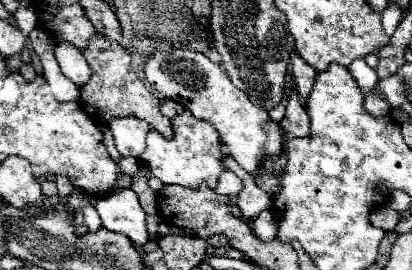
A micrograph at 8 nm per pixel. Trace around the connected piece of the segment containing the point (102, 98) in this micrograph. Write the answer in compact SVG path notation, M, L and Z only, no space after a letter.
M93 35L93 39L89 39L89 45L83 51L83 55L85 55L93 75L87 81L87 85L81 87L79 105L97 125L107 125L111 119L117 119L117 117L139 117L139 119L147 121L155 131L159 131L165 139L173 137L171 119L161 115L157 97L137 79L135 71L131 71L131 57L121 45L109 43L109 39L105 39L101 35Z

